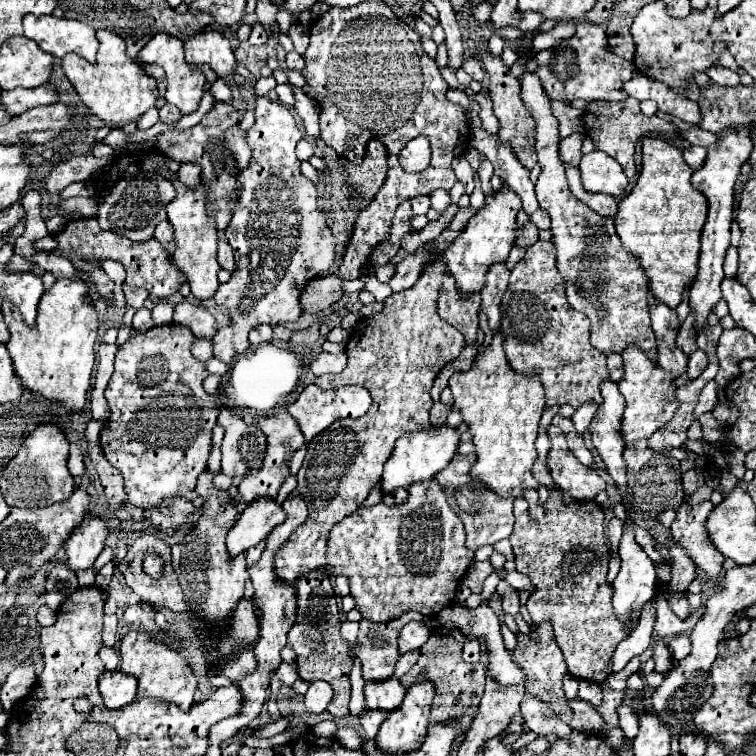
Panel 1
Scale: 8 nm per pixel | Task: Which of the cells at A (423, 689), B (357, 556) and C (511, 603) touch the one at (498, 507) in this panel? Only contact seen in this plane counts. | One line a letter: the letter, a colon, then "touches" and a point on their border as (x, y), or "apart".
A: apart
B: touches (455, 513)
C: apart

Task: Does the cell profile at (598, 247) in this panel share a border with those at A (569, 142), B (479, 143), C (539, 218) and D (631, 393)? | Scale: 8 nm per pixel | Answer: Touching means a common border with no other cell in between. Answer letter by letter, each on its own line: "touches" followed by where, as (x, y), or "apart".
A: touches (558, 152)
B: touches (535, 196)
C: touches (548, 216)
D: touches (643, 353)

